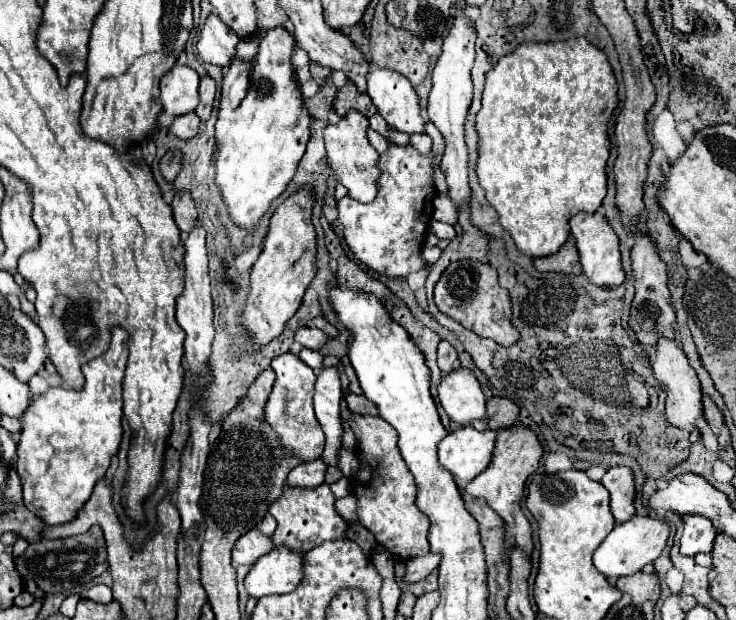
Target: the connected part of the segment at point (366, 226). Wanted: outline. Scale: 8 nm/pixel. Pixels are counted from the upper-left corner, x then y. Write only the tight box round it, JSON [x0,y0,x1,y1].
[339,144,435,276]

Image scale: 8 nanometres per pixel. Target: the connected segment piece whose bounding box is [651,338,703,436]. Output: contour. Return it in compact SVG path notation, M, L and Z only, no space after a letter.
M659 338L655 362L651 364L651 368L655 372L657 382L667 392L667 408L665 408L667 420L673 426L683 428L683 430L689 430L693 436L697 436L699 434L697 416L703 414L703 406L701 406L703 392L701 392L701 386L699 386L699 378L697 378L695 370L689 366L689 360L687 360L687 356L685 356L679 340L675 340L675 338Z

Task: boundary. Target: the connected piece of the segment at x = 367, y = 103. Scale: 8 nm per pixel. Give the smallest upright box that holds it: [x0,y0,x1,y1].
[335,82,377,116]

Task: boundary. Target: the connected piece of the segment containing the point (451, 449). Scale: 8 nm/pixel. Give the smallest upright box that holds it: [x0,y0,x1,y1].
[439,426,493,484]

